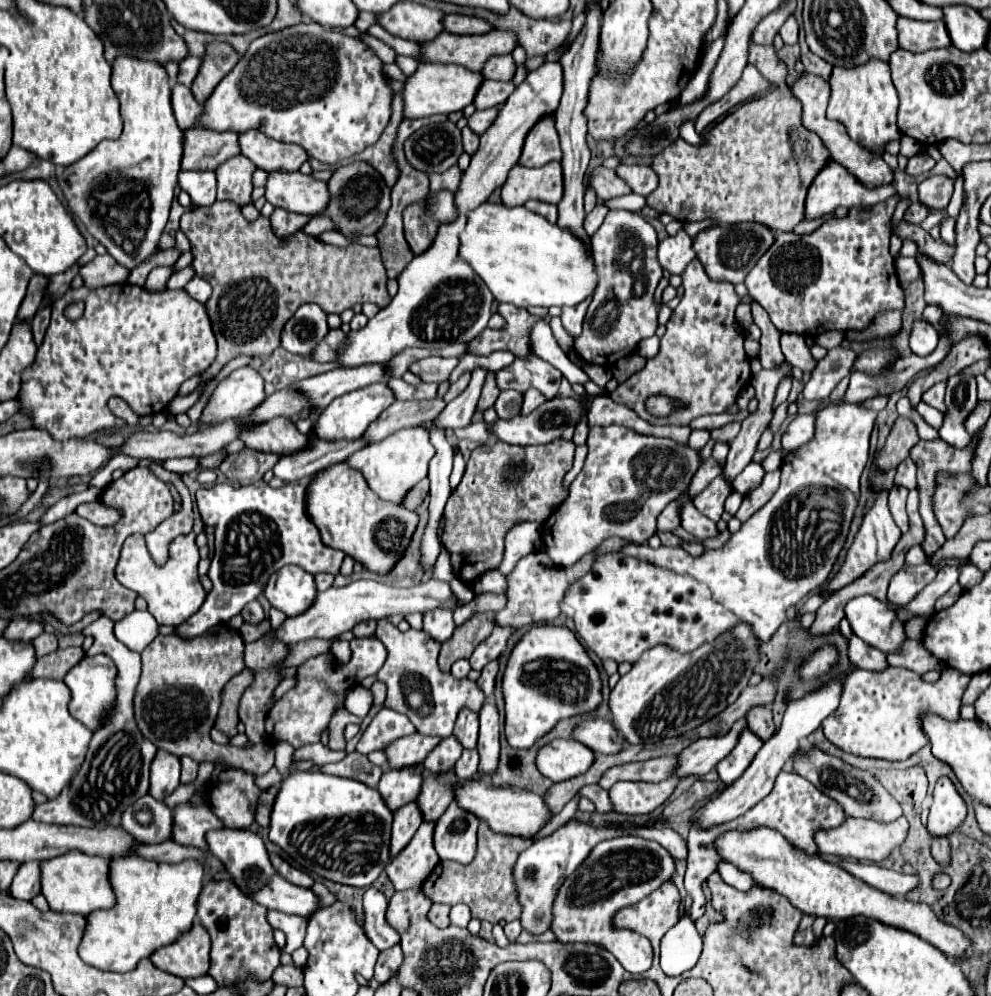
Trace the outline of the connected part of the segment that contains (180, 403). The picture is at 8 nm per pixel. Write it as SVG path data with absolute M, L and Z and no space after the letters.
M200 385L194 393L190 393L190 395L186 395L186 397L174 397L174 401L170 403L170 411L172 411L174 415L178 415L178 413L186 413L186 411L198 401L200 391L202 391L202 385Z

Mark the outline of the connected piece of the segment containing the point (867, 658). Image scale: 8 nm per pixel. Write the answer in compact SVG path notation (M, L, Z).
M840 621L840 633L848 639L848 659L854 665L862 665L862 669L886 669L886 655L880 649L866 645L860 637L854 635L848 621Z

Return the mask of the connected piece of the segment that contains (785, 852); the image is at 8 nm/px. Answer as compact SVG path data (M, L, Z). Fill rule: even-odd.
M754 829L750 833L724 833L716 845L718 853L722 853L728 863L750 873L760 885L784 895L796 909L806 915L824 917L828 921L844 921L850 917L864 915L884 925L910 931L938 947L942 953L958 959L972 949L970 937L966 937L960 929L940 921L930 905L914 903L904 897L900 899L878 891L866 885L864 881L856 879L842 867L820 859L820 855L798 853L798 849L794 849L780 833L774 833L772 829Z

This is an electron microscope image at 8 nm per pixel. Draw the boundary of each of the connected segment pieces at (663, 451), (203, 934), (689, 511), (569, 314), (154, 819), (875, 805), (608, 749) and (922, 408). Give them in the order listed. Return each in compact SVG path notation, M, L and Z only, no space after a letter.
M622 425L608 427L590 427L588 433L588 455L582 471L570 485L568 501L564 501L558 511L550 517L550 523L544 525L542 539L546 549L550 549L550 559L554 565L570 567L580 561L584 555L592 553L608 537L626 537L638 543L644 543L650 535L656 533L656 519L662 509L688 491L688 485L702 465L700 453L688 443L678 443L672 439L660 439L652 435L640 435L634 429Z
M196 921L190 931L178 937L178 941L156 949L154 955L150 955L150 961L158 969L182 979L206 975L210 967L210 935L200 921Z
M682 495L680 501L684 503L682 507L682 527L692 533L696 539L710 539L718 535L718 527L714 521L710 521L708 517L704 517L694 505L692 501L688 501L688 495Z
M584 301L582 305L578 305L578 307L574 307L574 309L562 309L562 325L564 325L564 329L566 329L574 339L582 333L582 319L584 319L584 315L586 315L588 303L590 303L590 301Z
M150 795L140 797L122 813L122 829L134 833L138 841L146 841L148 845L170 839L170 823L172 809Z
M816 745L806 747L802 751L802 755L800 755L800 759L792 761L792 767L794 767L794 773L802 775L816 789L820 789L824 795L828 795L834 801L838 801L844 807L844 811L846 811L848 817L874 819L874 821L886 821L886 823L890 823L890 821L896 821L902 815L900 803L884 789L884 785L872 773L848 765L842 759L824 753Z
M606 719L580 721L574 727L572 739L580 741L594 753L604 753L604 755L616 753L624 745L624 741L618 741L618 733L614 733L614 727Z
M920 403L920 405L916 407L916 411L918 411L918 415L920 415L930 427L934 427L934 429L940 429L940 427L942 427L944 417L942 417L942 413L938 413L936 409L928 409L926 403Z

